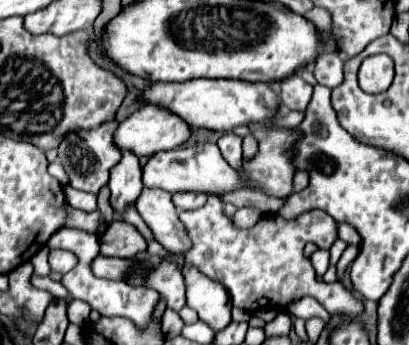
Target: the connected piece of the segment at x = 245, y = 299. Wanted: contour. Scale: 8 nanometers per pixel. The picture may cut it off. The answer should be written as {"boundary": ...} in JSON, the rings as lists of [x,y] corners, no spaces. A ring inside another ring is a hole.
{"boundary":[[[209,196],[205,206],[197,210],[179,212],[179,218],[185,222],[187,232],[191,234],[193,248],[187,252],[187,260],[195,264],[205,276],[215,282],[221,282],[233,306],[247,312],[261,308],[287,308],[291,302],[313,296],[317,298],[329,314],[345,314],[355,318],[363,306],[353,298],[349,290],[339,282],[317,282],[315,270],[305,258],[305,244],[313,242],[319,248],[331,248],[337,240],[337,222],[323,210],[307,210],[293,220],[287,220],[279,214],[265,214],[251,228],[237,228],[223,212],[223,202],[217,196]]]}

